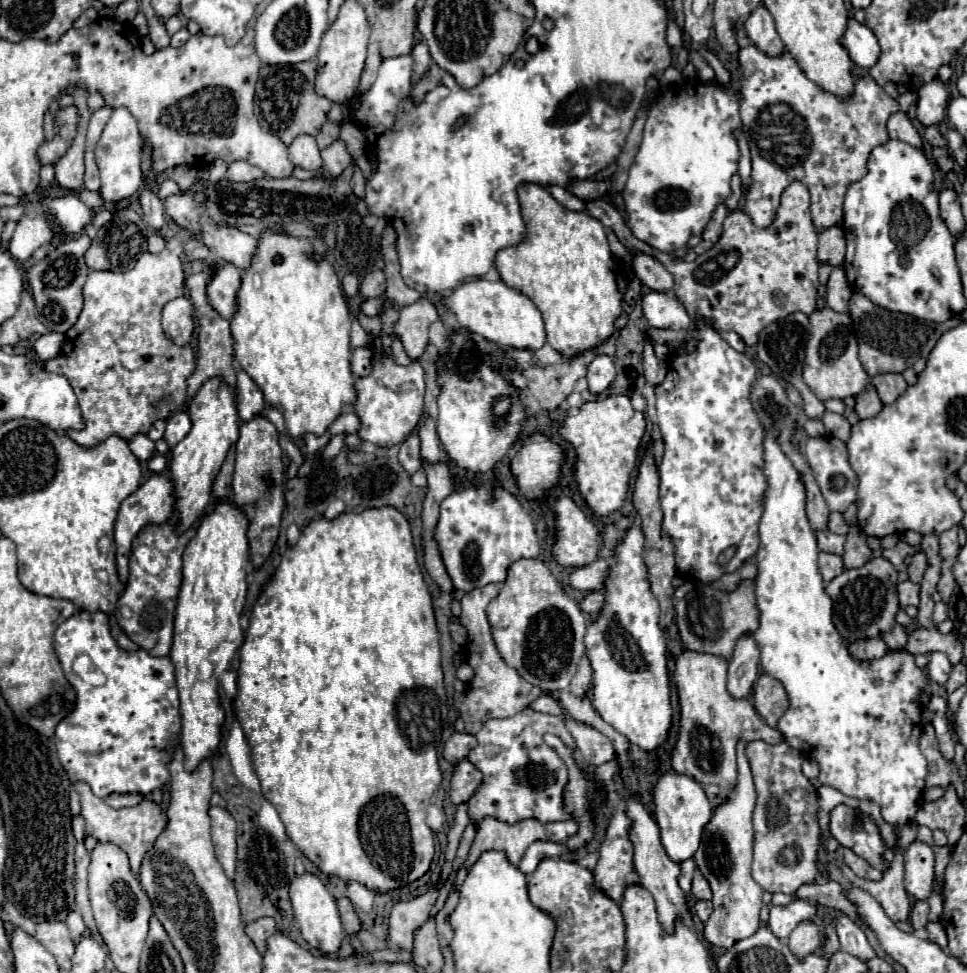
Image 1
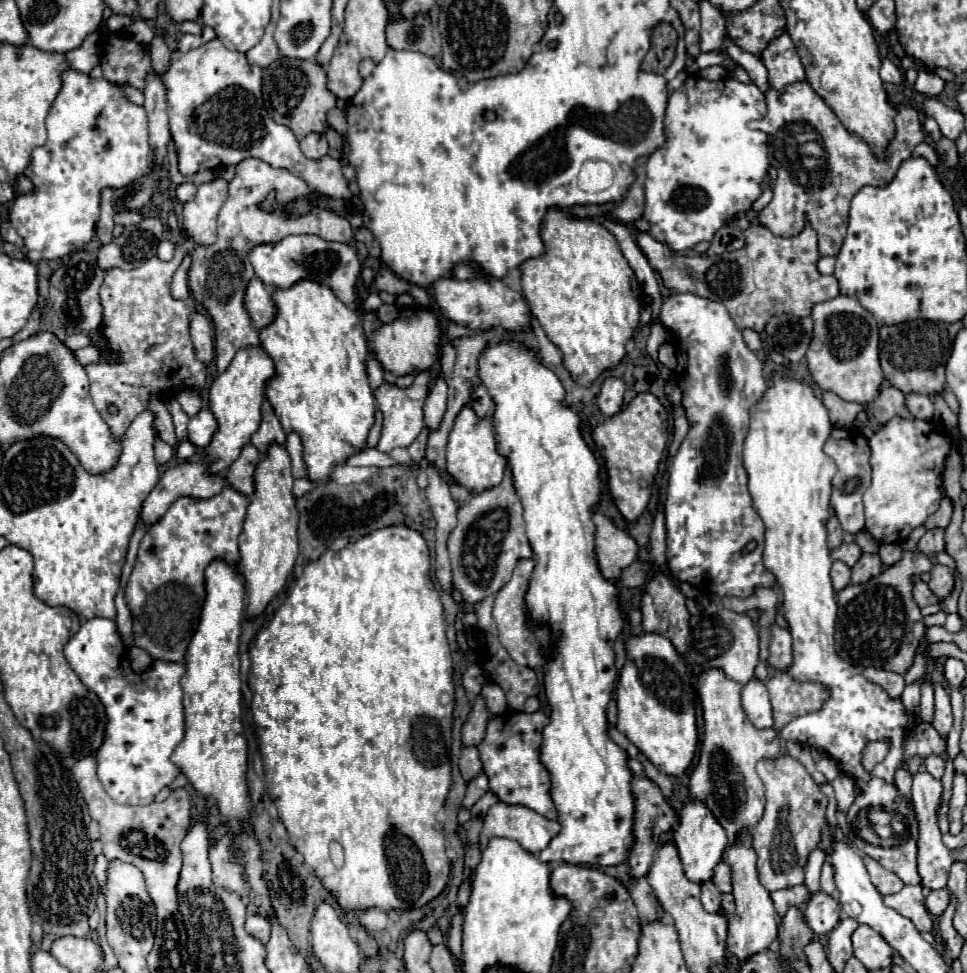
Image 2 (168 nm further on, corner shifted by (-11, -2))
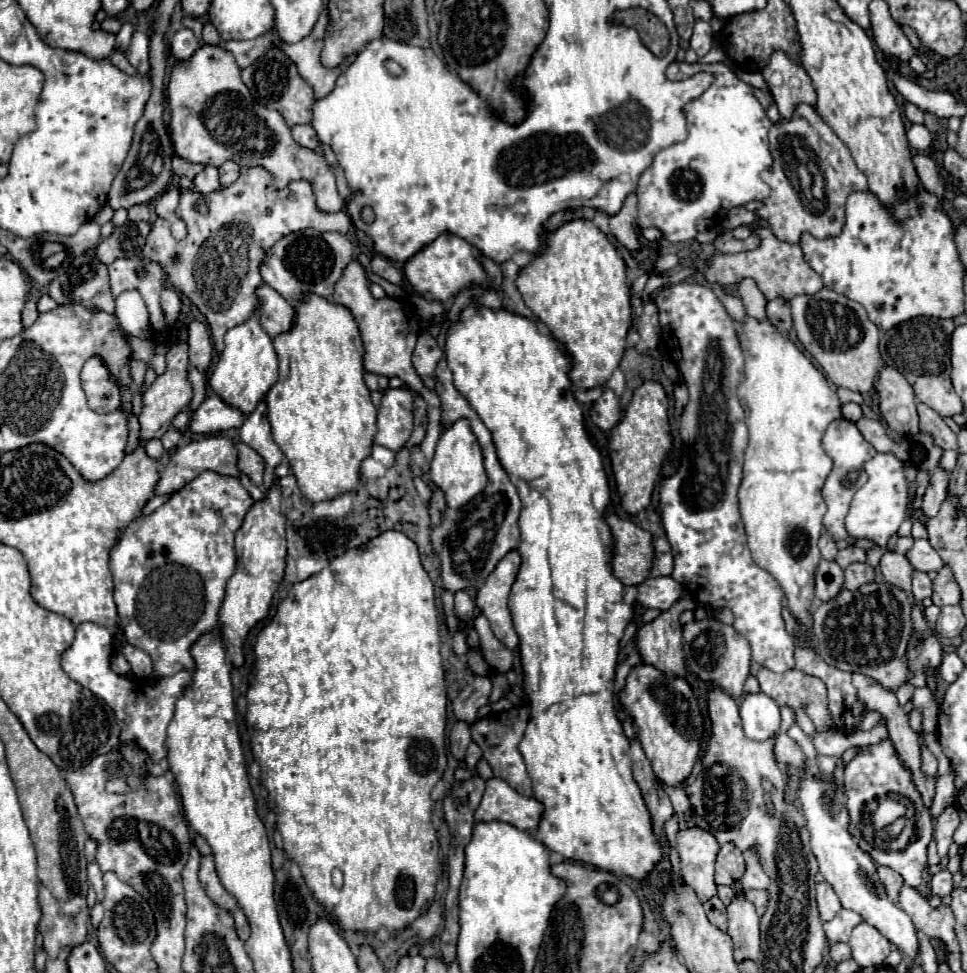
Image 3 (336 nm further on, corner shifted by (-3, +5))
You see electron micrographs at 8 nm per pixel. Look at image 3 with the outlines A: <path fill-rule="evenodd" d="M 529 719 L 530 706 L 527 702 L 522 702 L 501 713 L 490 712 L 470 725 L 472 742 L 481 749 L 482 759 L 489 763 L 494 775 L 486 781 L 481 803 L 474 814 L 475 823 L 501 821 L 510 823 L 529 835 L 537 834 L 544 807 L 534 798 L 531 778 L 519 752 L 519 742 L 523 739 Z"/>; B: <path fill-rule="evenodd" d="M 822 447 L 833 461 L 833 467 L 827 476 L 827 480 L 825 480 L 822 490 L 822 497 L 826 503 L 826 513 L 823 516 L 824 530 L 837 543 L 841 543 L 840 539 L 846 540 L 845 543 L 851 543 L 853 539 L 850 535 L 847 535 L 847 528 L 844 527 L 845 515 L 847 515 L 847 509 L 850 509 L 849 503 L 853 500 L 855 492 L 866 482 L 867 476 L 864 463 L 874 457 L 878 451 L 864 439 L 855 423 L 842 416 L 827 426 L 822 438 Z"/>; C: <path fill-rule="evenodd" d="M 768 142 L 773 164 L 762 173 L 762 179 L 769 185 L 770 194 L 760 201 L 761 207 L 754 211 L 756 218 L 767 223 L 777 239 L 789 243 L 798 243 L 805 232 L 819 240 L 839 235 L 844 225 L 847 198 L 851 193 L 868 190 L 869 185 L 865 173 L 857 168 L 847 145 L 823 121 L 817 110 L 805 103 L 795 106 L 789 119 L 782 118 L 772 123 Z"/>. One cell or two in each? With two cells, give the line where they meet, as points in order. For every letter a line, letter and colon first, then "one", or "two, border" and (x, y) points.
A: two, border (493, 776), (500, 778), (521, 794), (533, 798)
B: one
C: one

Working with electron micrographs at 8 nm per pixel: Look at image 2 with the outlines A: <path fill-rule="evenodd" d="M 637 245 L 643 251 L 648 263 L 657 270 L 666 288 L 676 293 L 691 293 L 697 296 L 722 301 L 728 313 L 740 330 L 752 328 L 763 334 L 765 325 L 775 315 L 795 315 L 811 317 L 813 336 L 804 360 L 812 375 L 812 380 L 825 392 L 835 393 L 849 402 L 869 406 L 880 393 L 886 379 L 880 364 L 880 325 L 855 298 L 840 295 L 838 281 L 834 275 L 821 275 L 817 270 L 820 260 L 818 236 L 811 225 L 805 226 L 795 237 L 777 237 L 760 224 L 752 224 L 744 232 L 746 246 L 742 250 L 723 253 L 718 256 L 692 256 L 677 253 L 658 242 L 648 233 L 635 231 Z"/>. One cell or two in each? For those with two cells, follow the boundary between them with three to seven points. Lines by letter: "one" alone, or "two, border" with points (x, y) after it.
A: two, border (840, 295), (815, 303), (810, 309), (810, 316)

